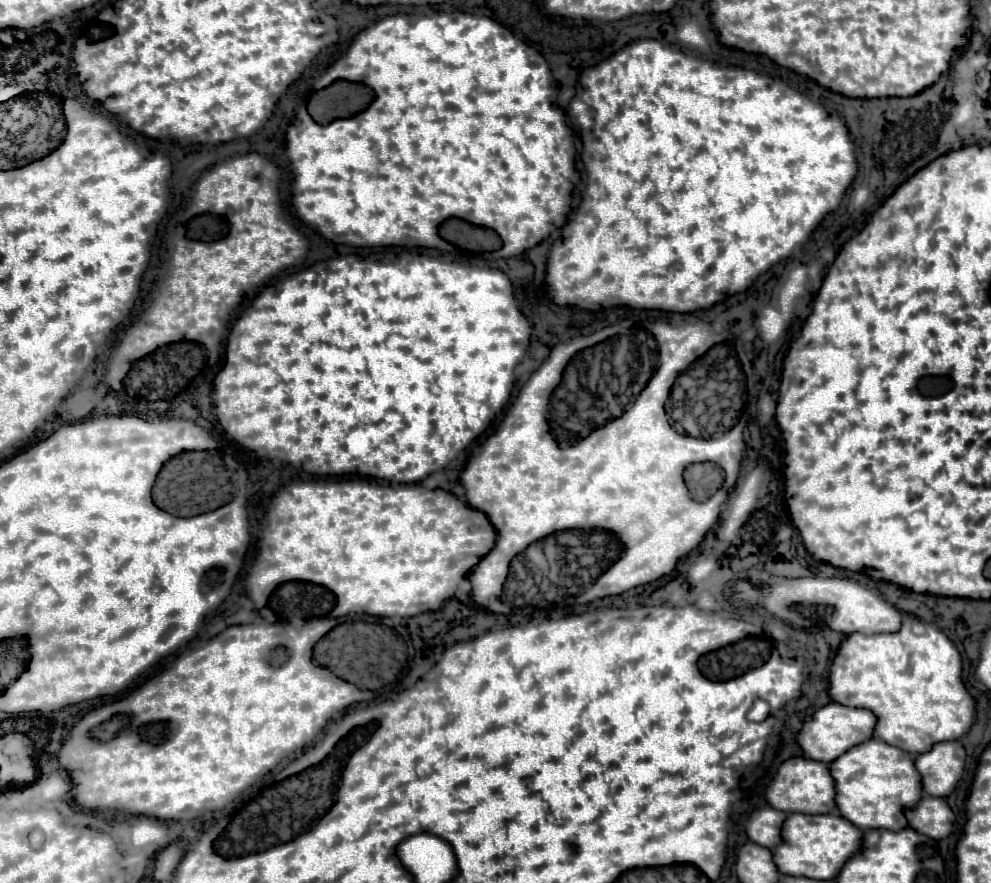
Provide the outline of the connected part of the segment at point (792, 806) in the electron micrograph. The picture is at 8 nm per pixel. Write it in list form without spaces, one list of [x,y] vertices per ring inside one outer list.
[[[788,758],[778,766],[776,776],[766,786],[766,802],[782,812],[802,812],[802,814],[828,814],[834,806],[834,780],[828,772],[828,766],[808,758]]]

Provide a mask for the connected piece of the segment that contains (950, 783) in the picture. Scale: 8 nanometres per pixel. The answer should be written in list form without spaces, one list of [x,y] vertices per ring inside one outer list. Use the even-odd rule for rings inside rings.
[[[938,742],[928,752],[918,754],[914,764],[922,776],[922,790],[930,796],[948,796],[964,772],[964,760],[966,752],[960,742]]]

